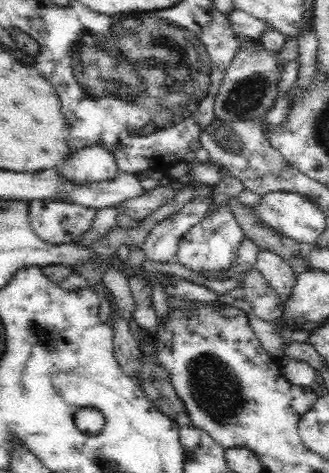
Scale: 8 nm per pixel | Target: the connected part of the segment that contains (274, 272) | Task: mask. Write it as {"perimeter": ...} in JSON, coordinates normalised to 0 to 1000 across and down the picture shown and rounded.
{"perimeter":[[[796,529],[781,537],[772,567],[784,569],[839,622],[860,634],[881,634],[900,600],[900,577],[842,537]]]}

